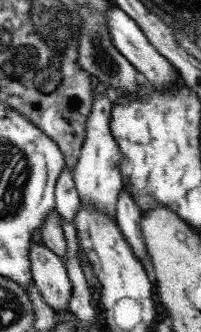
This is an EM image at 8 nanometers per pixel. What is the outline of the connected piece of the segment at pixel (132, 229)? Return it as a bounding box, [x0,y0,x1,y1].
[115,186,154,283]

